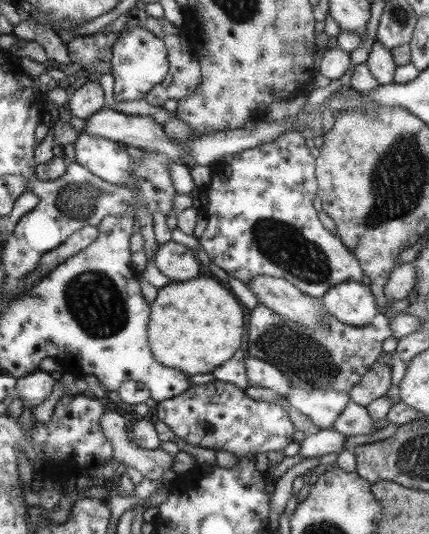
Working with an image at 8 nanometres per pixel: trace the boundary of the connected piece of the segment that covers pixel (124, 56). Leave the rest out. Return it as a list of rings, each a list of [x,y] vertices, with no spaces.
[[[139,26],[130,28],[111,44],[110,72],[113,77],[113,97],[116,101],[145,99],[145,95],[167,77],[168,49],[153,33],[146,32]]]

